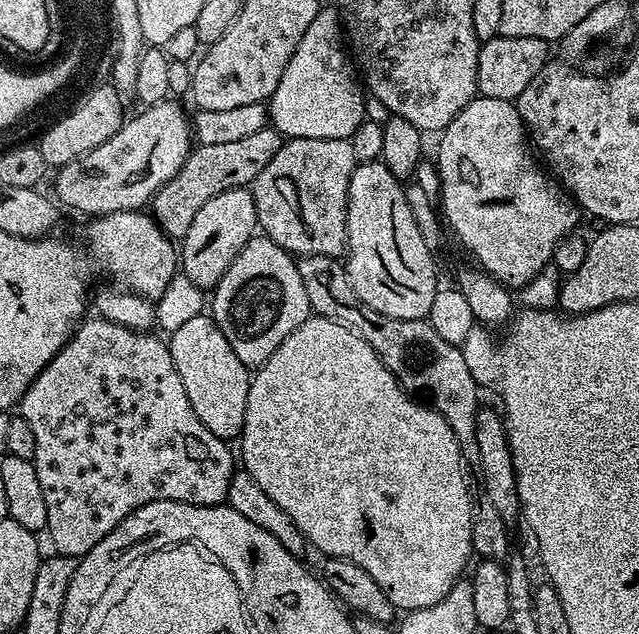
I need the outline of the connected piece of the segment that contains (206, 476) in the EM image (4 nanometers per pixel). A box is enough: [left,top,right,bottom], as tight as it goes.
[19,318,235,558]

